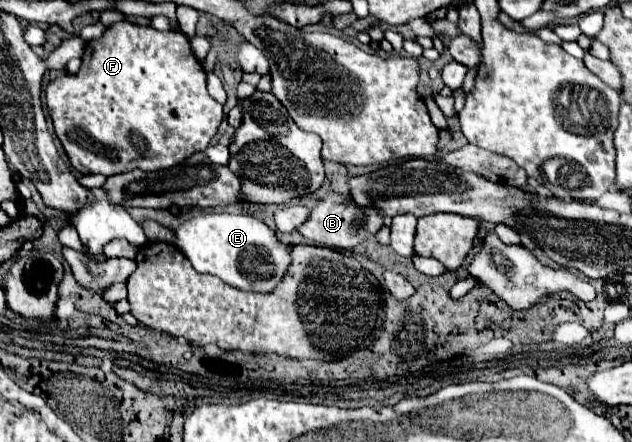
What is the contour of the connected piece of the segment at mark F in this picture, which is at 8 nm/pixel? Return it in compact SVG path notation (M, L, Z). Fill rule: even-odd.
M128 20L106 28L98 40L86 44L78 74L60 74L48 84L46 106L72 168L80 174L104 176L122 174L134 168L154 172L176 166L208 148L224 116L222 106L206 92L206 72L192 54L190 40L178 30L158 32Z

